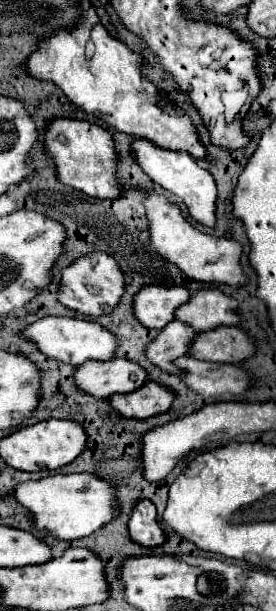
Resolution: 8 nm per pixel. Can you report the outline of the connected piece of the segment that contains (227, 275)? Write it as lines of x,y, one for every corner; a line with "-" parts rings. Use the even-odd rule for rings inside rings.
155,184
153,190
143,192
143,206
147,218
147,232
151,248
167,262
175,264
187,278
201,282
223,282
231,286
241,286
245,282
243,270
239,266
241,244
229,238
217,238
205,234
189,224
181,208
169,200
169,192

